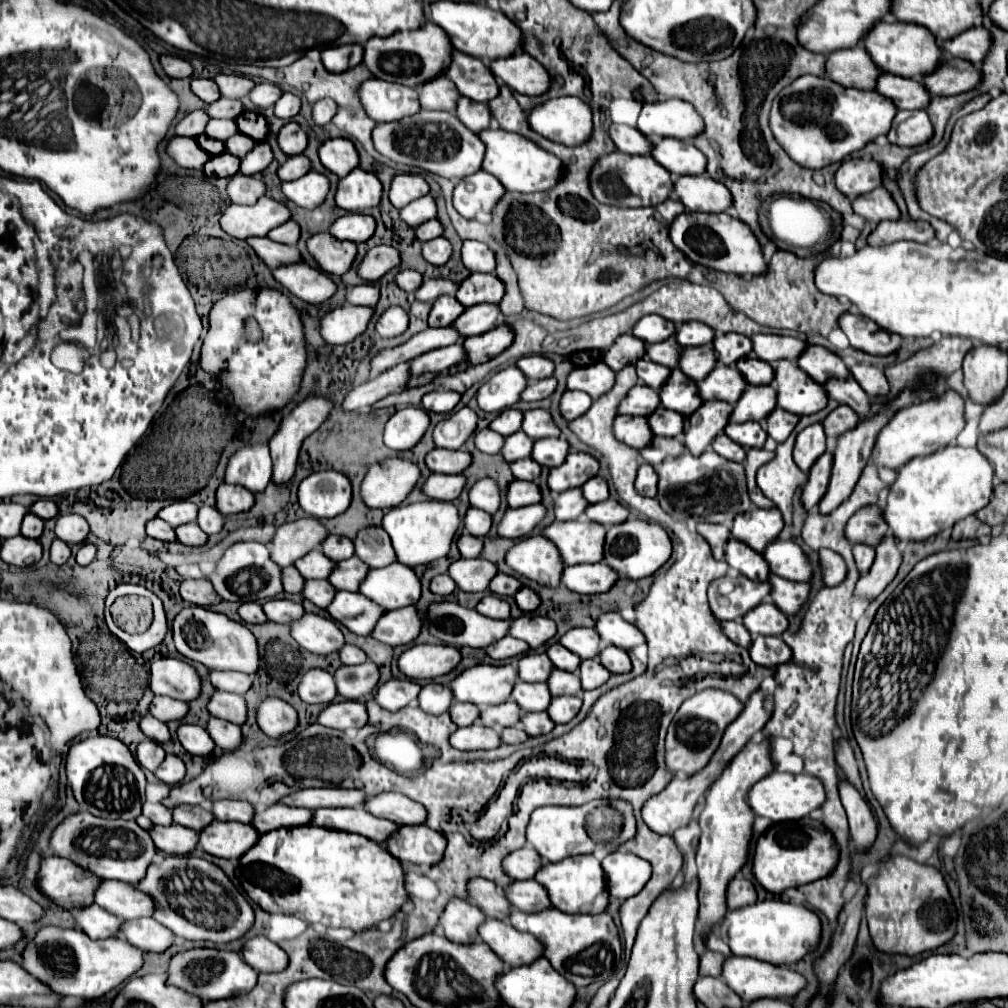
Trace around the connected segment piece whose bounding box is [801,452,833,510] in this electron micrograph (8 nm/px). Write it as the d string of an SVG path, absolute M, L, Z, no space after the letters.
M825 452L811 468L809 472L809 480L803 488L803 496L801 502L807 510L811 510L813 506L819 504L819 500L823 498L823 494L827 492L827 484L831 478L831 466L833 466L833 454Z

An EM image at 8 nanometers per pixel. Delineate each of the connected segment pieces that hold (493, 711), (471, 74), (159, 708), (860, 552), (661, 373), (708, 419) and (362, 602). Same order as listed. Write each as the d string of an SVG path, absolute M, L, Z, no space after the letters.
M507 700L499 706L489 706L487 710L481 712L481 722L489 728L495 728L497 732L501 732L503 728L509 726L517 726L521 722L521 708L517 706L517 702Z
M455 50L451 66L445 74L455 82L463 96L475 102L489 102L499 94L499 86L493 72L485 62L475 56Z
M155 696L151 702L151 714L159 718L161 722L171 722L171 720L181 720L189 712L187 702L179 702L167 696Z
M855 544L853 546L853 554L855 554L855 562L857 562L857 568L861 572L867 572L875 560L875 548L873 546L867 546L867 544Z
M641 358L635 366L637 366L639 380L643 384L647 384L647 386L653 386L655 390L659 390L665 384L665 380L669 378L669 374L671 374L669 368L661 366L661 364L655 364L655 362L647 360L647 358Z
M703 402L703 406L687 418L685 446L691 454L703 454L717 434L729 424L733 406L729 402Z
M337 592L327 612L359 636L369 636L377 626L377 620L385 614L385 610L377 602L353 592Z

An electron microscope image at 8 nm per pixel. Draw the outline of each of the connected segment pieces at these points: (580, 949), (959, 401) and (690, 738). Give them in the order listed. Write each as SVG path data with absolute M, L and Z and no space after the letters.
M513 908L509 922L519 932L529 932L537 940L541 940L541 944L545 944L545 958L561 976L565 976L577 988L599 982L601 978L607 982L615 974L615 968L623 958L617 926L607 912L591 916L591 914L565 914L557 908L547 908L537 914L525 914Z
M947 388L941 396L915 402L911 406L905 406L895 412L895 416L883 426L881 434L877 436L875 448L877 448L877 466L887 468L901 468L911 458L917 456L929 456L937 452L941 446L947 446L951 440L957 438L957 434L965 426L965 400L959 392Z
M707 688L703 692L693 694L691 698L687 698L681 708L677 710L669 732L667 732L667 766L673 774L695 774L697 770L705 768L705 764L709 762L709 758L713 756L713 752L717 750L721 736L725 732L725 728L743 712L745 704L735 698L731 692L727 690L719 690L719 688Z

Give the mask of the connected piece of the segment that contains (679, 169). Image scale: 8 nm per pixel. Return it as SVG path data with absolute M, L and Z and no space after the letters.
M655 138L653 158L675 176L705 174L707 166L705 154L697 150L693 142L681 142L677 138Z

